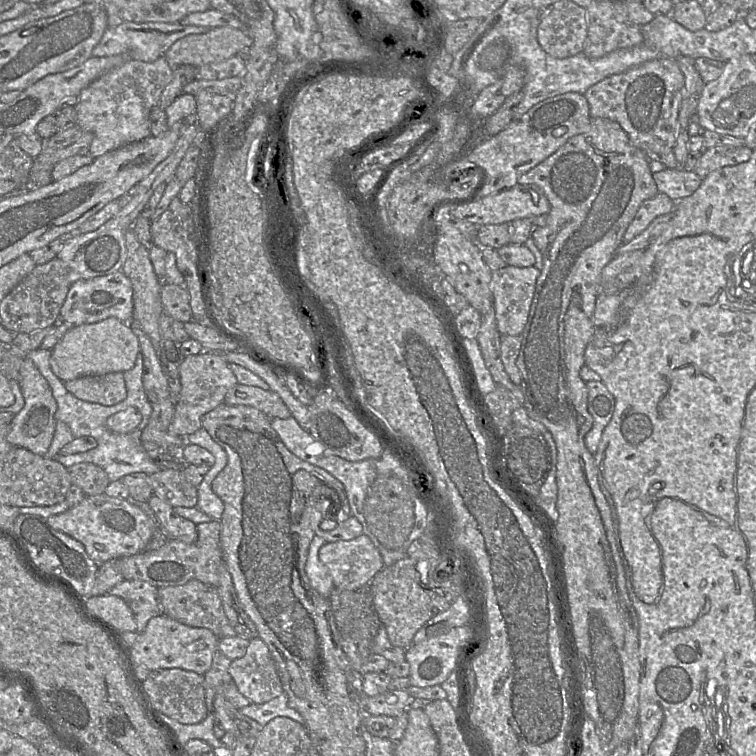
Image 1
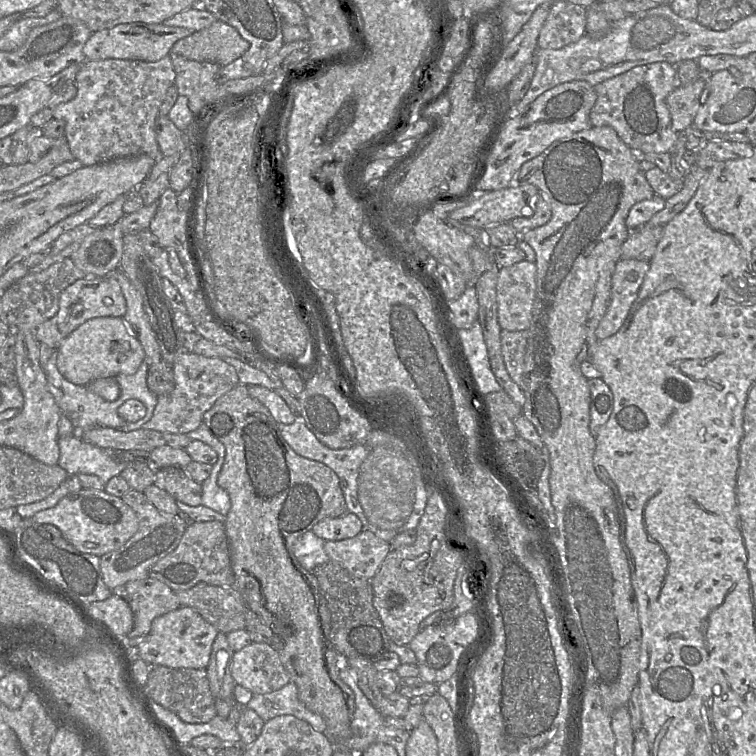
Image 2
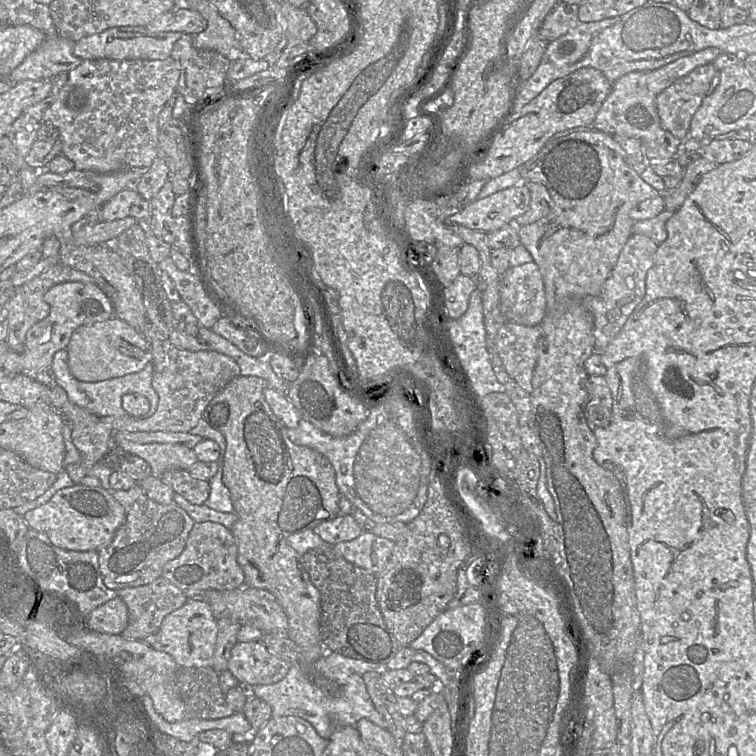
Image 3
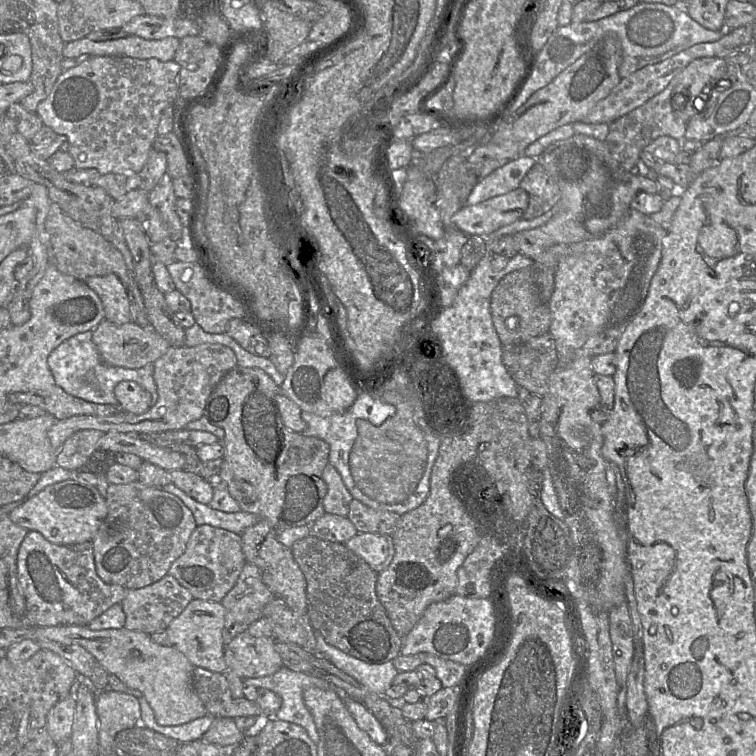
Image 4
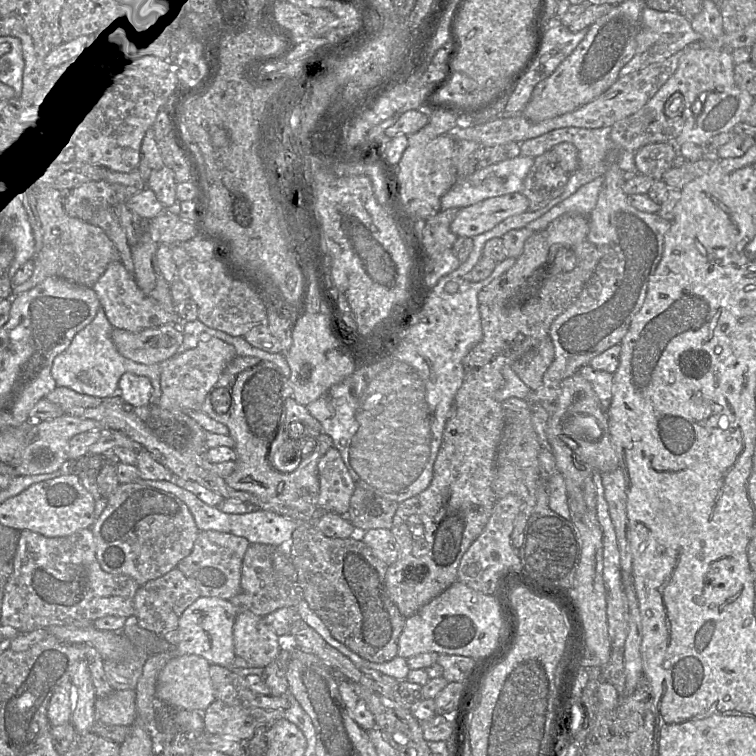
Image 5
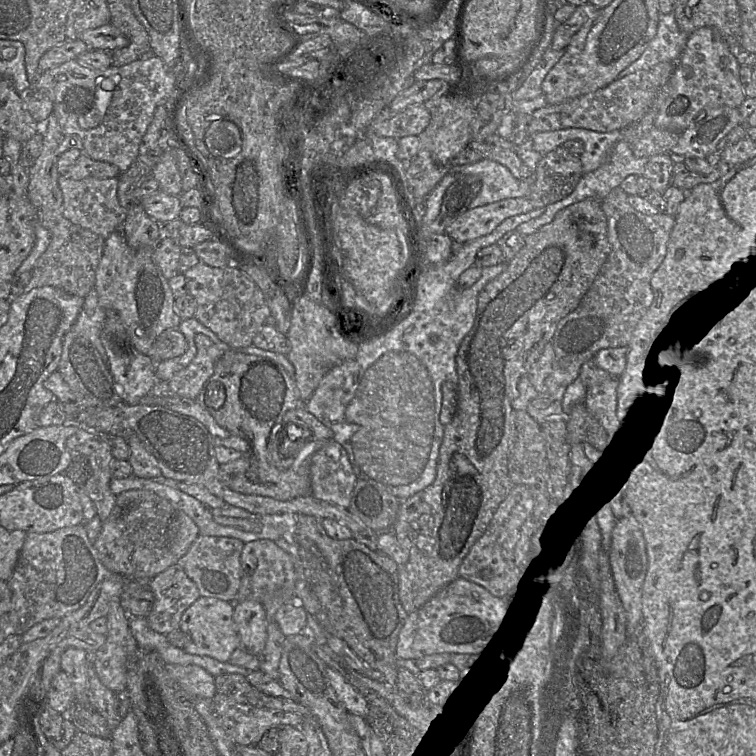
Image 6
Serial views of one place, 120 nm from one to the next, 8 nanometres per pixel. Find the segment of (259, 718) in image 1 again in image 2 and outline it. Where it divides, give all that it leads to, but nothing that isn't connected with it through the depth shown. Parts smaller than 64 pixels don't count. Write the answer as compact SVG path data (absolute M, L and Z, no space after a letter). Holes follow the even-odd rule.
M290 681L281 689L267 694L253 694L247 707L265 722L281 715L293 715L308 722L315 731L324 733L326 723L322 716L310 711L298 698L296 685Z

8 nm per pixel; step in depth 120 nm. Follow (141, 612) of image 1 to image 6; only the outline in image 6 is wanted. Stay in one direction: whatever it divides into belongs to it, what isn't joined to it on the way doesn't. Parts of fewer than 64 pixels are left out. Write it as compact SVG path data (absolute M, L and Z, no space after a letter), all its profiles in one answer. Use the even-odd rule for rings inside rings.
M174 564L149 581L154 603L146 617L151 629L168 634L179 629L183 612L200 596L196 584Z

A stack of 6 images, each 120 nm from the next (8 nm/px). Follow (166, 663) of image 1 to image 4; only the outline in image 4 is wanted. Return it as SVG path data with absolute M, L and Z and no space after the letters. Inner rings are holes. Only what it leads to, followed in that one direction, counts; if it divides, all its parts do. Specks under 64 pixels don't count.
M193 599L165 630L169 646L183 653L194 667L226 674L228 666L224 659L225 645L222 640L224 623L225 609L220 602Z

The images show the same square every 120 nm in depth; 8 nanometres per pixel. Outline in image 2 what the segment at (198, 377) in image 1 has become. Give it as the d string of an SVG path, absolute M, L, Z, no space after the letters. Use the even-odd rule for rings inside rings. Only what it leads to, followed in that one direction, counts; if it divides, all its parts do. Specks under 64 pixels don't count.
M193 352L180 354L173 363L175 388L168 395L160 395L152 418L142 428L174 434L188 434L203 422L203 415L215 402L239 382L235 368L223 359L205 357Z

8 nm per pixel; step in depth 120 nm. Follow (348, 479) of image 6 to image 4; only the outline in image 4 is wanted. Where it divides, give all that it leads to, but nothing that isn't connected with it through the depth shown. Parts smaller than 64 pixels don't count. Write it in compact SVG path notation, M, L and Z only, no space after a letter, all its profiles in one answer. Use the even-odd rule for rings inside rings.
M330 463L323 471L323 480L328 487L323 501L325 512L347 517L350 503L354 498L345 486L339 472Z

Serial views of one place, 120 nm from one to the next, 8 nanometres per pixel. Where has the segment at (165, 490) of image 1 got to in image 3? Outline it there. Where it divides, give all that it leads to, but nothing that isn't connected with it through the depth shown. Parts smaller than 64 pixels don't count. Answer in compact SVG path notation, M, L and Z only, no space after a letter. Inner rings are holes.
M170 469L160 478L192 504L202 505L210 495L210 482L194 478L188 470Z

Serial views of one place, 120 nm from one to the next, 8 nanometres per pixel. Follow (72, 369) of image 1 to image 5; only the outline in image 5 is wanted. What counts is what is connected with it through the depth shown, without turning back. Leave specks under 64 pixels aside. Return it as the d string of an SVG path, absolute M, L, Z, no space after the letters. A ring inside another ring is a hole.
M165 324L137 333L113 329L111 338L123 358L145 365L170 359L183 342L181 324Z

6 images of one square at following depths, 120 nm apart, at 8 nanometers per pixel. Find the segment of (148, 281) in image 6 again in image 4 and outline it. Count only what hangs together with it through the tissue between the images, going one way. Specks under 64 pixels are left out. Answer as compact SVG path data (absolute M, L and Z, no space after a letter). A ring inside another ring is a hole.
M109 274L88 277L83 282L100 297L105 311L105 320L117 325L133 322L128 293L118 276Z

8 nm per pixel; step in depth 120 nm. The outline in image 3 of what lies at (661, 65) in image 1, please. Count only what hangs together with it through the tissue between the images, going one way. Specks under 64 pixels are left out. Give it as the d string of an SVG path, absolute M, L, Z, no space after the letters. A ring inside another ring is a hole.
M633 71L612 83L612 89L596 114L592 128L610 135L638 139L648 165L676 158L682 141L661 126L656 96L646 86L647 71Z

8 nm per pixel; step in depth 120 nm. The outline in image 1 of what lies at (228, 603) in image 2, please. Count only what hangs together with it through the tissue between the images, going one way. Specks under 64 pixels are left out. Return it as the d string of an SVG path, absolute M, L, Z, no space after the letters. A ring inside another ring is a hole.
M190 580L184 585L159 587L158 598L164 614L182 624L191 627L207 628L218 639L237 635L234 628L230 625L224 612L221 598L214 586L199 580Z

